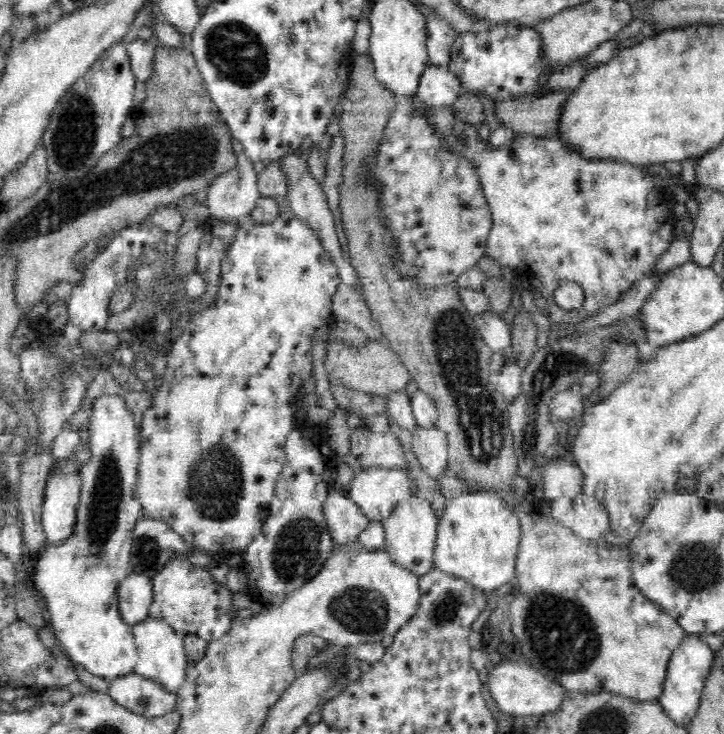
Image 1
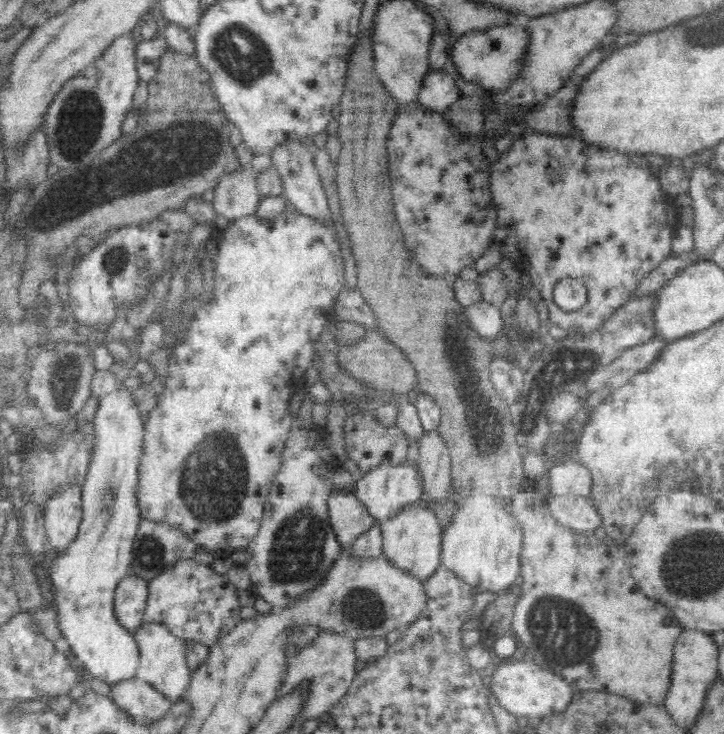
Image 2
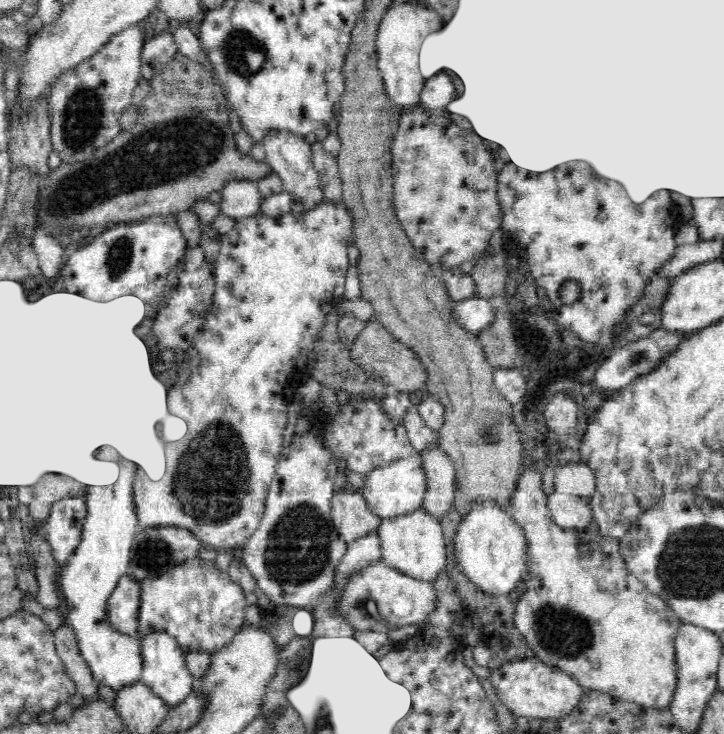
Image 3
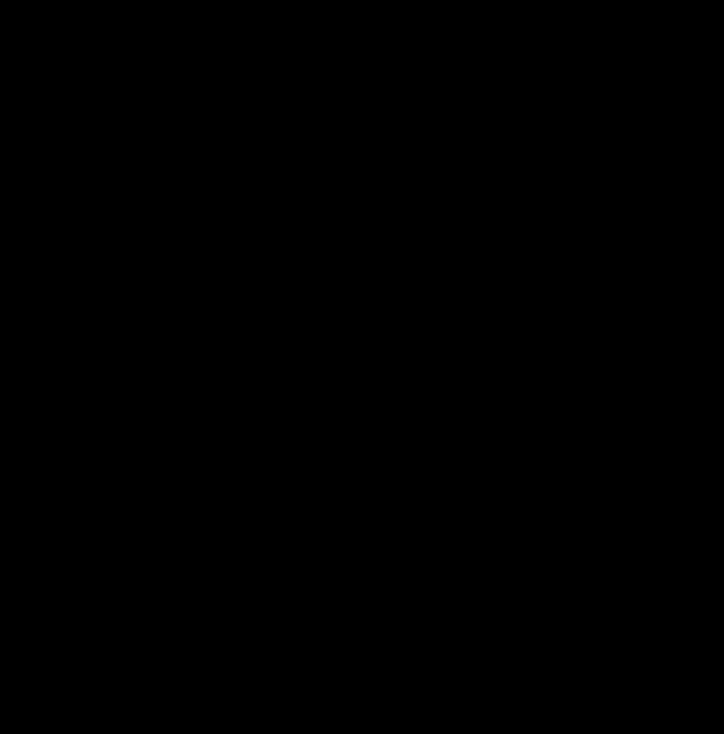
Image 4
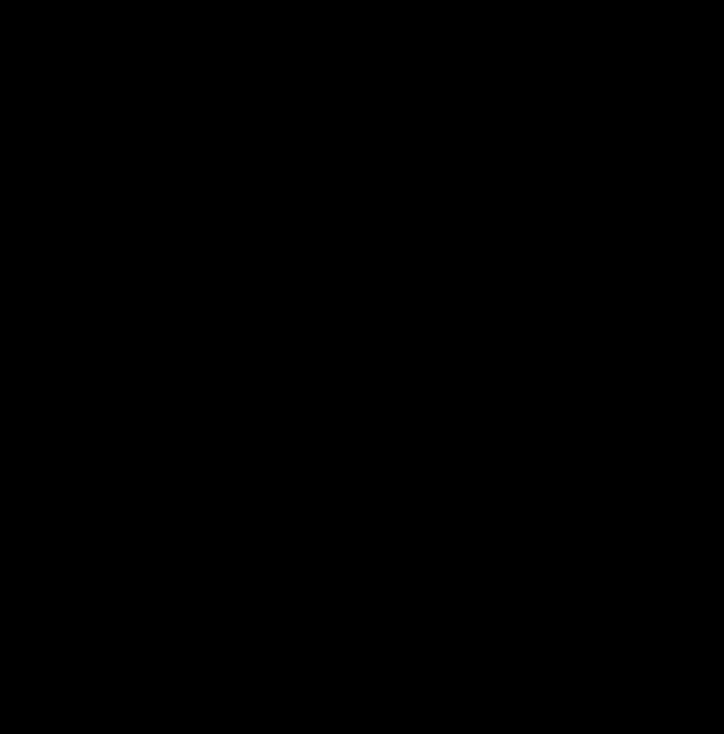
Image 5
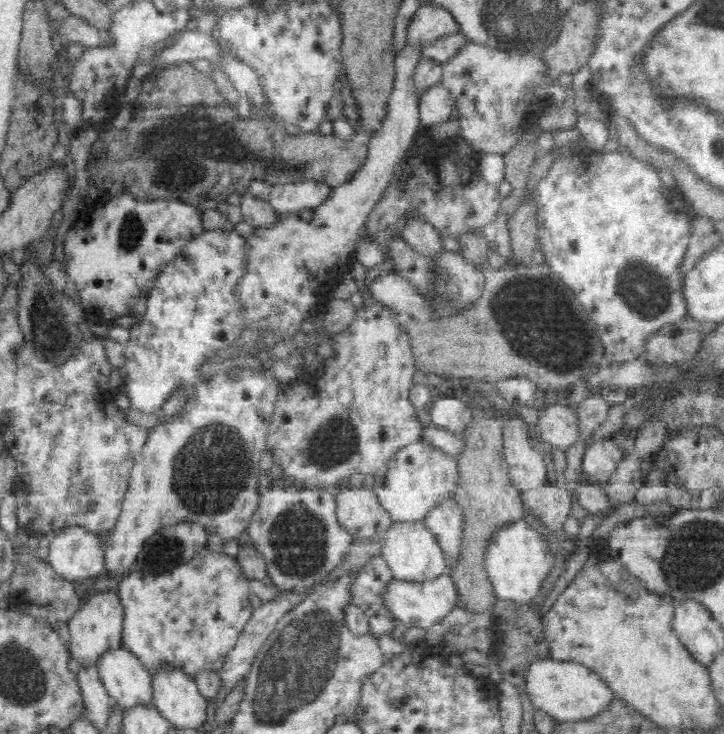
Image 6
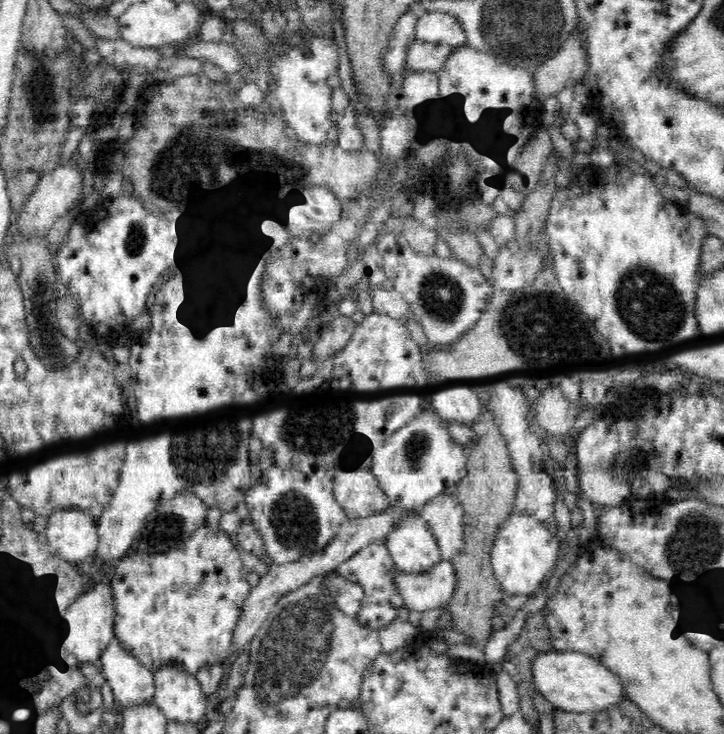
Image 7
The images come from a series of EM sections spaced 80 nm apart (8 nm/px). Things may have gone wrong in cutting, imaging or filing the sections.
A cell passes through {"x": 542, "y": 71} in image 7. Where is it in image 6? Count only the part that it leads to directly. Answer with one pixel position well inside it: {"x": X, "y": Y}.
{"x": 573, "y": 49}

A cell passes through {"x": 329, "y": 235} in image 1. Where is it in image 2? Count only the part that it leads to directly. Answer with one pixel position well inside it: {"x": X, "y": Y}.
{"x": 303, "y": 186}

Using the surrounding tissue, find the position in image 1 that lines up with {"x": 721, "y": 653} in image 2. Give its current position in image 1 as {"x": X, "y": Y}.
{"x": 721, "y": 653}

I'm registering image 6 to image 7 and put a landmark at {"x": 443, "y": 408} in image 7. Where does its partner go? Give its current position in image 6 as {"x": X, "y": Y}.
{"x": 446, "y": 423}

